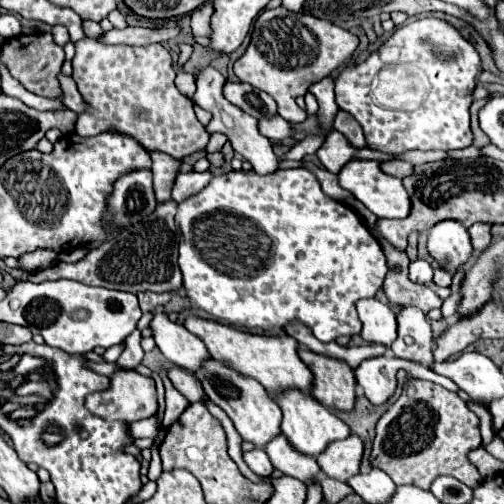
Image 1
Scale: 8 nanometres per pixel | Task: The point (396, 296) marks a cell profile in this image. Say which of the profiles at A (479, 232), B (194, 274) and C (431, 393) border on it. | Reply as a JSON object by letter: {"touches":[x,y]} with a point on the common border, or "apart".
{"A":"apart","B":{"touches":[386,264]},"C":"apart"}

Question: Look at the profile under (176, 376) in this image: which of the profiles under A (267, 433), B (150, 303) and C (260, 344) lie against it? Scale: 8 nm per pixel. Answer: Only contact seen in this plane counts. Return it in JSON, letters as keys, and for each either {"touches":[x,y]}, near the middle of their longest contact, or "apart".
{"A":{"touches":[199,382]},"B":"apart","C":"apart"}

